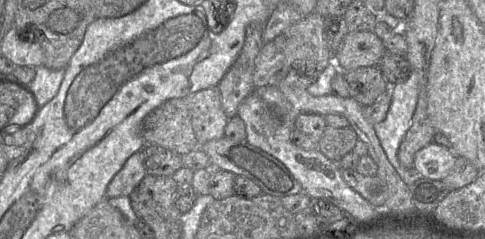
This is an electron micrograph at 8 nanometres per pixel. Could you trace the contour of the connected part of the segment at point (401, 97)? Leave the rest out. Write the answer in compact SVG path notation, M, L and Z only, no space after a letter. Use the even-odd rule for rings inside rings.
M412 71L407 80L392 85L391 104L386 118L373 125L381 146L392 166L407 186L424 178L413 167L404 167L398 158L398 149L411 126L417 105L423 71Z

